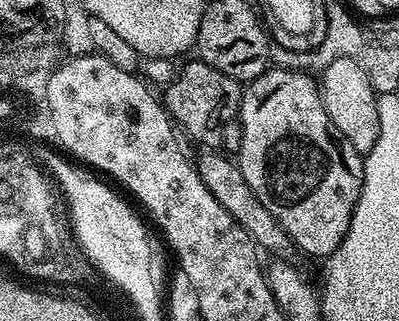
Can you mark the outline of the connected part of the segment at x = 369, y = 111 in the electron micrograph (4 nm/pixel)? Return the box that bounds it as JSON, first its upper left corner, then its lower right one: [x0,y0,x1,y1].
[318,55,379,153]

